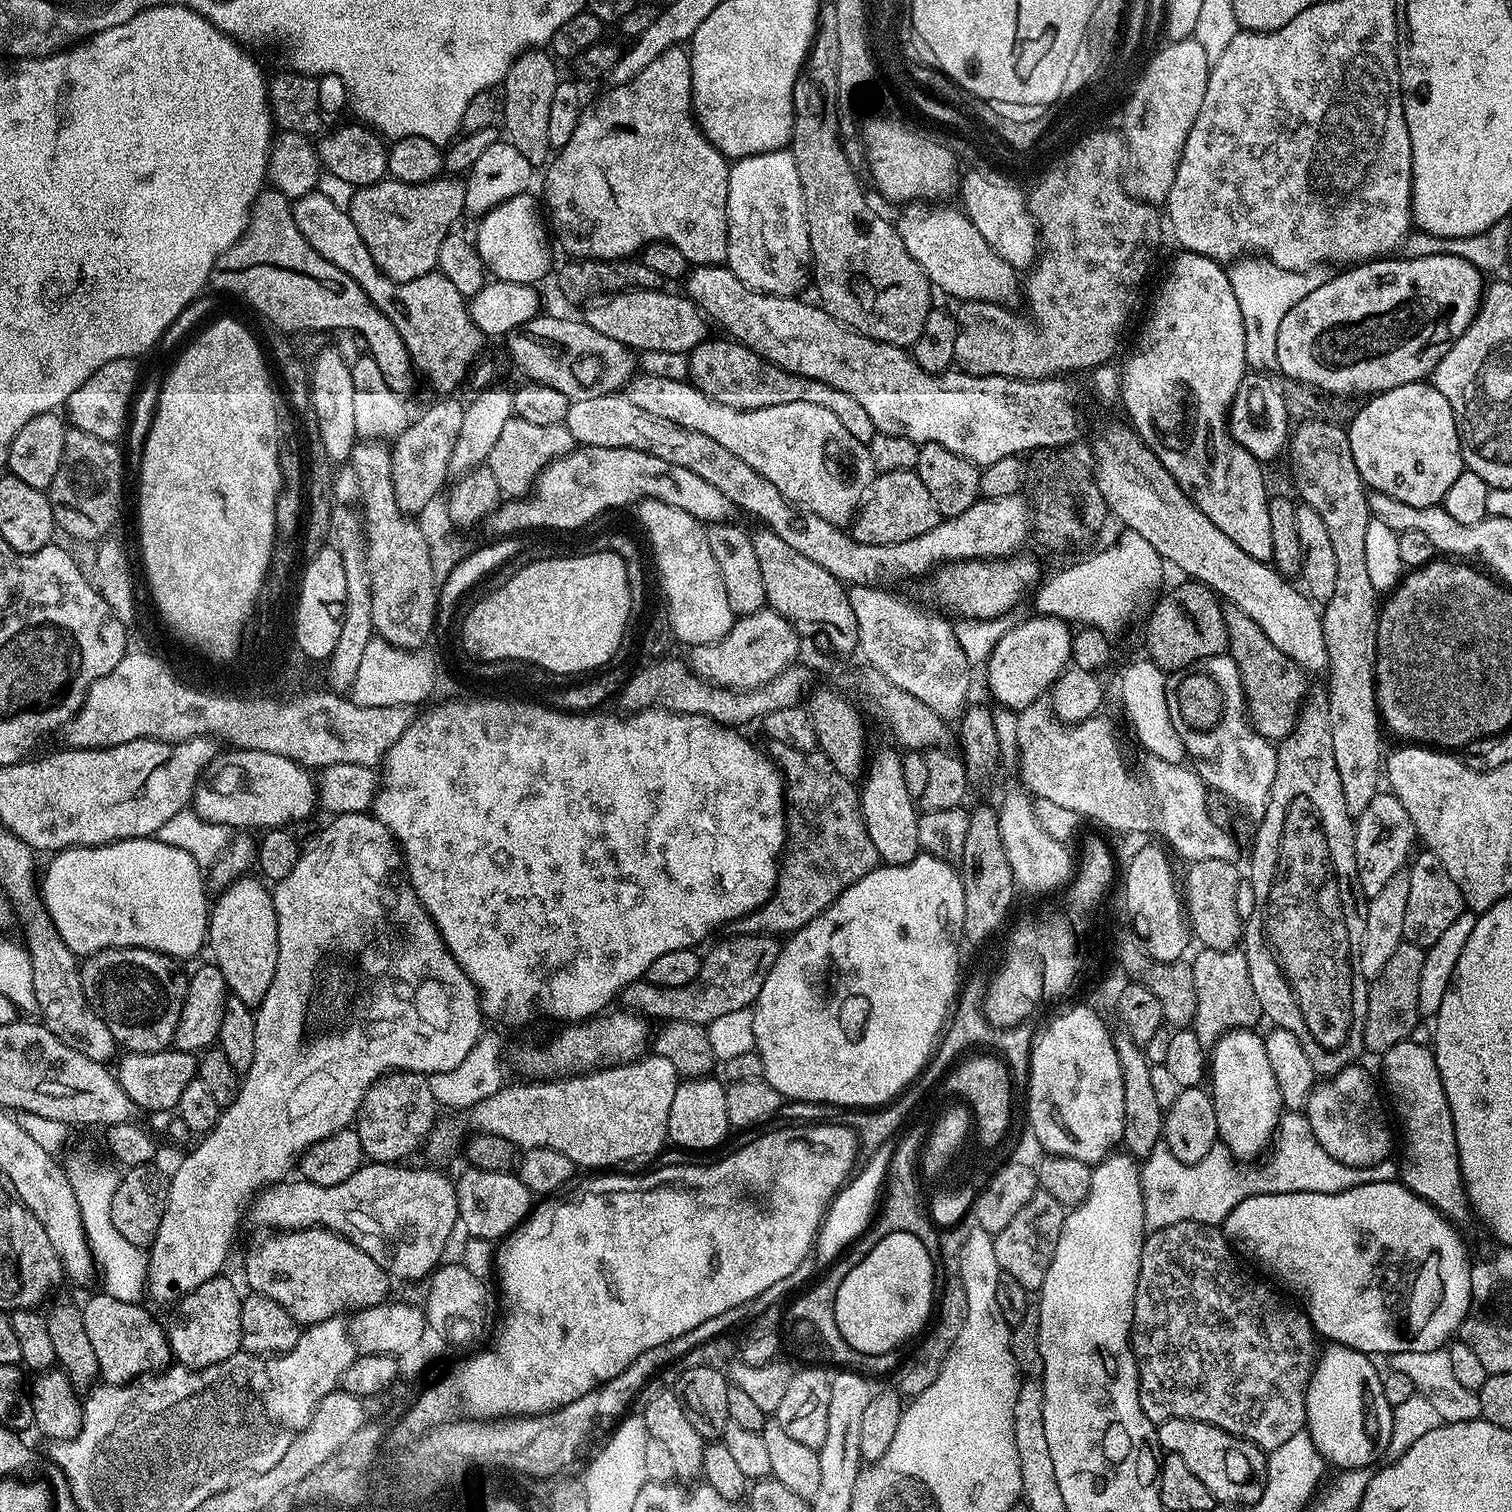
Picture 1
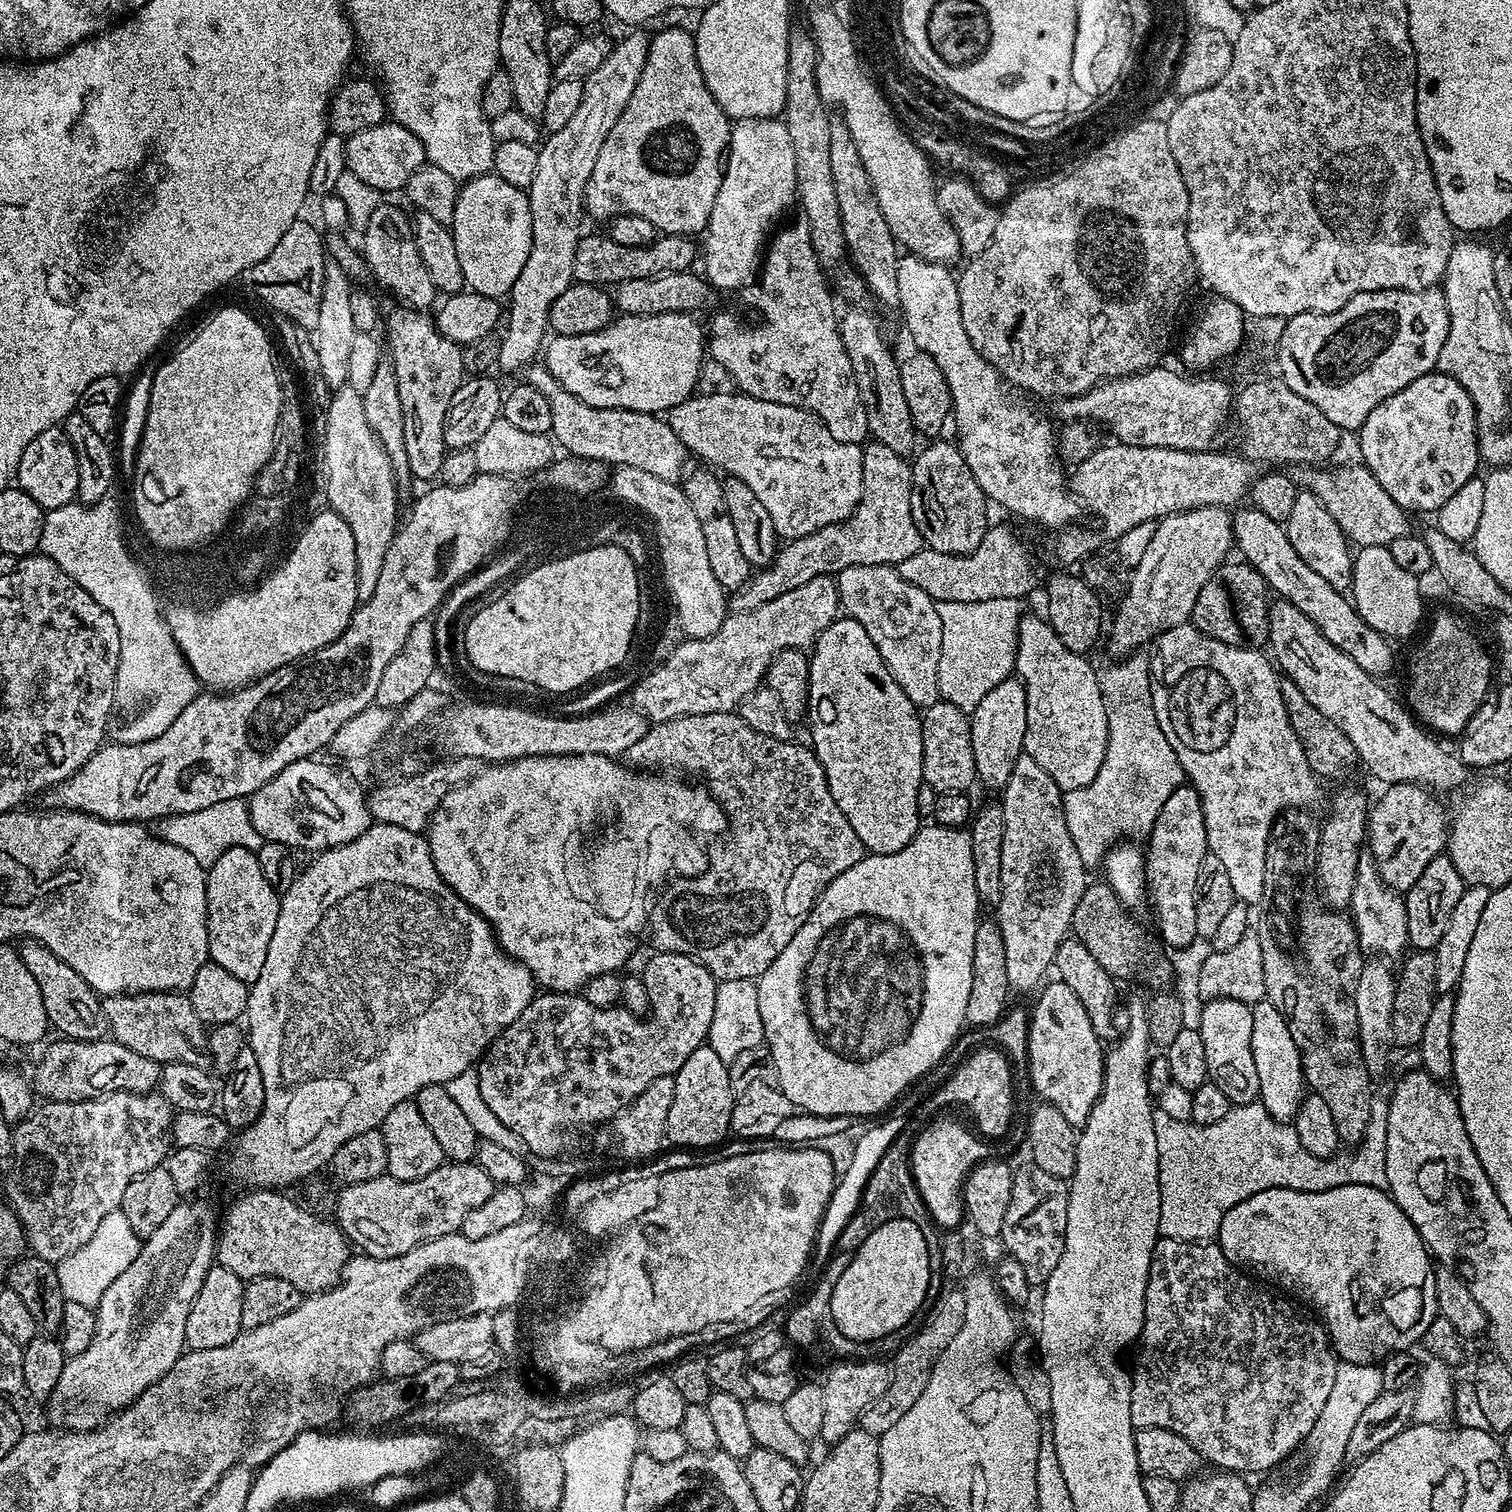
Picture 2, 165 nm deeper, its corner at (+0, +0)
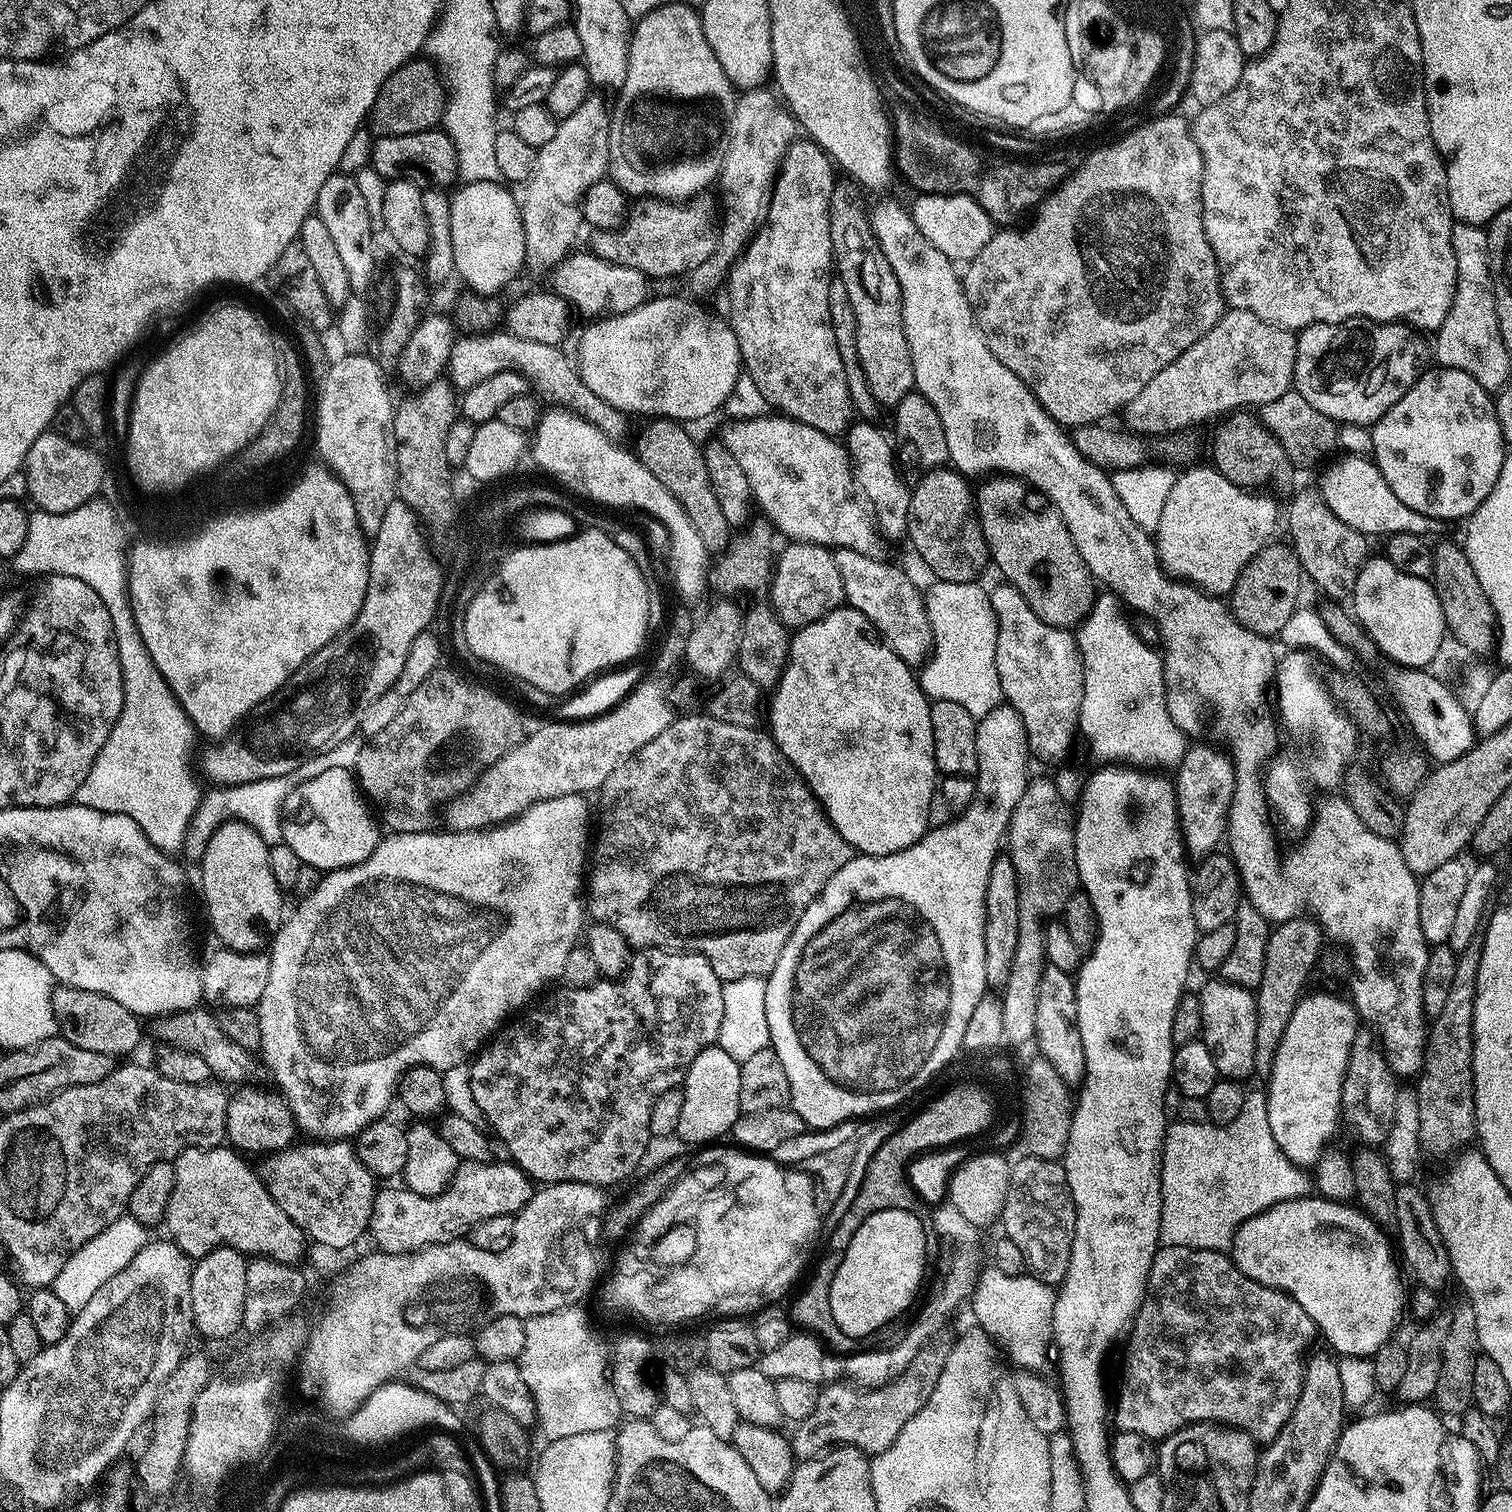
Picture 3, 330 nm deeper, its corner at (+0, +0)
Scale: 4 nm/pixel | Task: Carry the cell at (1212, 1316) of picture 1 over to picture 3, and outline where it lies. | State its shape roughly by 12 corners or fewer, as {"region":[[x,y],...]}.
{"region":[[1161,1246],[1119,1431],[1267,1442],[1317,1339],[1231,1255]]}

